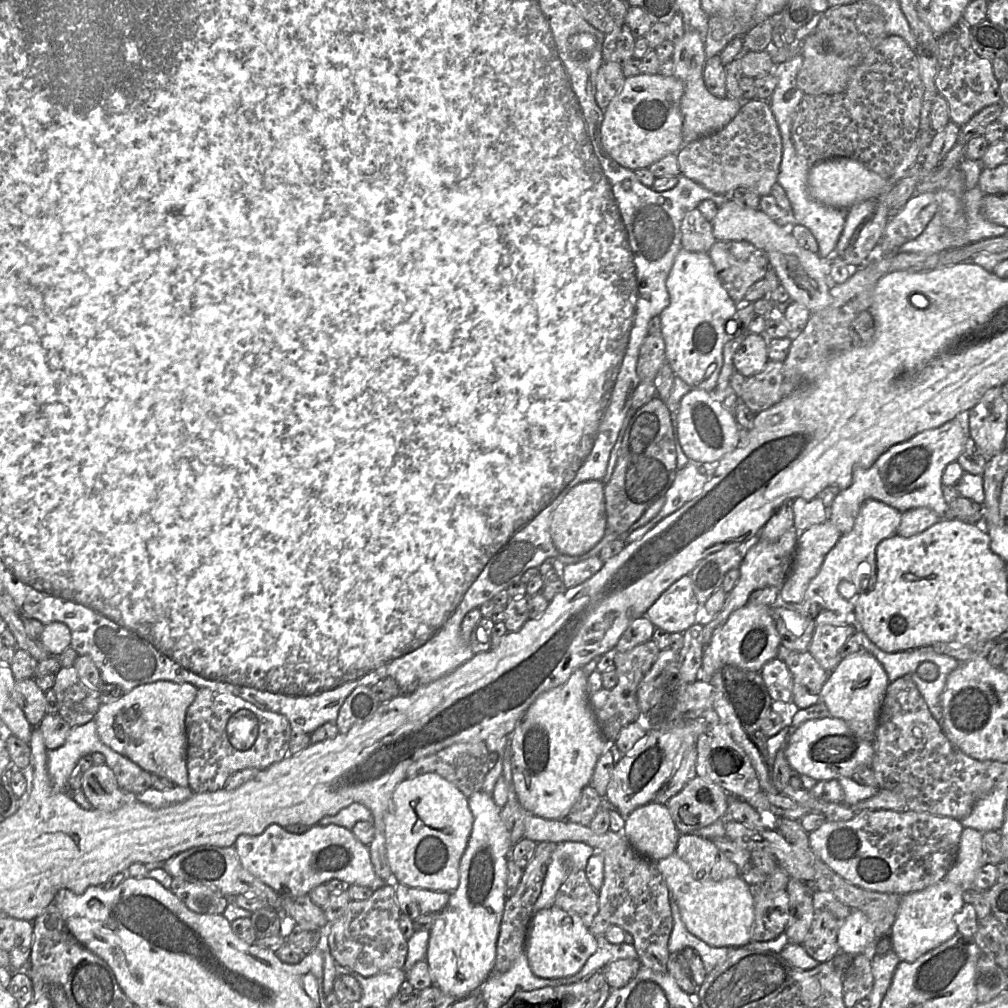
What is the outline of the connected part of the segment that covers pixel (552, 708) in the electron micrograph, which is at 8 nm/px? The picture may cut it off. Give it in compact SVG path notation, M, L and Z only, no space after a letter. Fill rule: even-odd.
M578 668L571 674L566 683L541 694L519 718L513 732L511 733L510 746L513 788L517 794L519 803L527 812L534 816L548 820L566 820L571 808L579 800L583 788L588 786L598 758L608 746L608 742L604 738L600 726L589 704L587 695L587 678L588 677L585 675L583 669Z

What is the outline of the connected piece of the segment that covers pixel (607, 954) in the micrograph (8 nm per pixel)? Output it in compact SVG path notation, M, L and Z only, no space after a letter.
M604 936L596 938L597 949L589 957L584 966L576 973L575 983L596 971L601 971L607 964L620 959L638 959L638 954L633 945L626 943L611 944Z

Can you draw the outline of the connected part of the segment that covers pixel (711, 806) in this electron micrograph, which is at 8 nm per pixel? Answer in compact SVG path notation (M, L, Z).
M696 776L666 806L680 834L693 834L726 819L730 795L721 786Z

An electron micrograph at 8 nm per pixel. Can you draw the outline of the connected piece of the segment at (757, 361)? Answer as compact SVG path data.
M745 333L733 356L735 370L746 377L760 372L769 360L768 343L763 334Z

